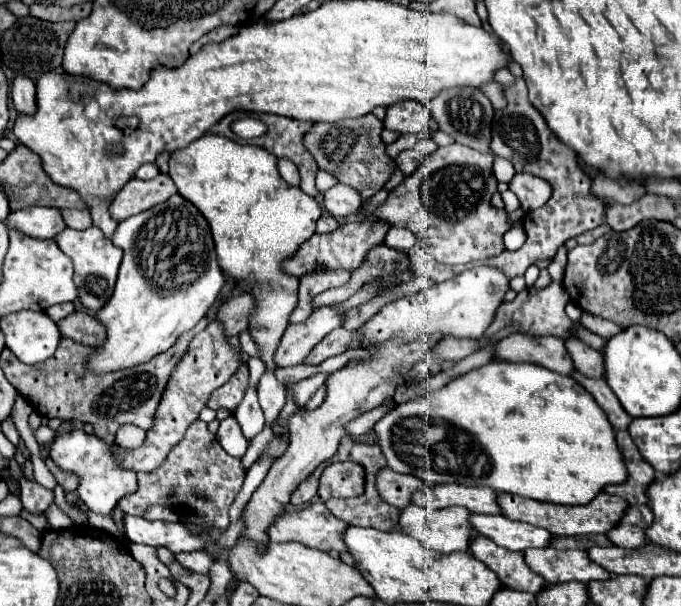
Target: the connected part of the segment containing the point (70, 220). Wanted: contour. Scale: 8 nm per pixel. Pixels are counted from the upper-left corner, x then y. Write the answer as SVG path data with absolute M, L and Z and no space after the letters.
M63 209L63 219L67 221L69 227L73 229L87 229L91 227L91 215L87 211L77 211L77 209Z

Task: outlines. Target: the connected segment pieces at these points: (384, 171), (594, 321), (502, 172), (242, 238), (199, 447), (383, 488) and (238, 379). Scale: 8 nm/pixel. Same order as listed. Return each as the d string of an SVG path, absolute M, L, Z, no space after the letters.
M373 113L337 123L313 123L311 129L303 135L303 145L313 155L319 169L335 175L339 183L357 189L363 201L367 201L385 187L395 171L395 161L387 155L387 145L381 139L381 131L383 121Z
M583 311L583 315L581 315L581 325L587 327L589 331L601 335L603 339L609 339L609 337L613 337L613 335L617 335L621 331L621 327L617 327L615 323L607 321L607 319L601 319L601 317L593 317L587 311Z
M501 157L495 159L495 167L493 167L493 171L495 171L495 177L497 177L499 183L509 183L509 181L513 179L513 175L515 175L513 165L511 165L507 159L501 159Z
M203 135L197 141L193 141L189 147L173 151L169 159L169 177L175 181L179 193L187 197L207 217L217 249L219 267L231 277L235 277L245 291L255 295L257 307L255 313L251 313L249 331L259 345L261 361L265 361L267 365L267 371L263 375L273 375L275 369L273 353L289 325L289 315L297 305L297 287L299 287L299 279L285 275L279 265L285 257L293 255L293 251L299 249L299 245L315 233L315 221L321 217L319 203L301 189L291 187L279 175L277 157L273 153L255 145L239 145L223 135Z
M197 419L185 433L183 441L171 449L169 457L155 473L139 475L139 489L123 497L117 505L119 511L127 515L143 517L145 511L153 505L165 505L175 509L179 515L197 513L205 521L213 523L215 529L229 527L229 507L233 505L247 471L239 457L231 457L217 441L217 435L209 431L207 423Z
M383 467L377 471L375 487L377 487L381 499L395 505L397 509L407 507L407 503L411 503L411 493L415 493L415 489L419 489L423 485L427 485L427 483L419 481L419 477L395 473L389 467Z
M241 363L241 367L237 369L237 373L219 389L215 389L211 393L211 399L207 403L207 407L211 409L219 409L219 407L225 407L229 409L231 413L235 411L235 407L241 403L243 395L245 395L245 389L247 389L247 383L249 383L249 369L245 363Z

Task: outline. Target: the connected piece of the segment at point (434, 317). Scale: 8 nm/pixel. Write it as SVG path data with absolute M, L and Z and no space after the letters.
M477 265L461 275L437 283L425 291L419 291L409 297L395 299L385 305L373 319L369 319L359 335L365 343L365 349L373 349L377 343L387 341L391 337L403 337L405 341L413 341L417 337L429 335L443 335L443 337L457 337L457 339L479 339L485 329L491 325L495 317L495 309L503 301L505 291L509 289L509 279L499 267Z

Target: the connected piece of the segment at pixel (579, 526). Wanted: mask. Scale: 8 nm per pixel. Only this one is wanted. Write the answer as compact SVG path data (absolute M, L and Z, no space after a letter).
M605 491L597 493L597 497L587 503L587 505L579 505L579 507L567 507L567 505L555 505L555 503L543 503L543 501L535 501L535 499L525 499L525 497L515 497L511 493L499 493L497 495L497 503L501 507L503 517L509 517L513 521L523 521L523 523L531 523L535 527L543 527L549 533L555 535L591 535L591 533L607 533L611 529L611 525L615 525L615 521L619 521L619 517L623 515L623 509L627 509L627 501L623 501L621 497L609 495Z

